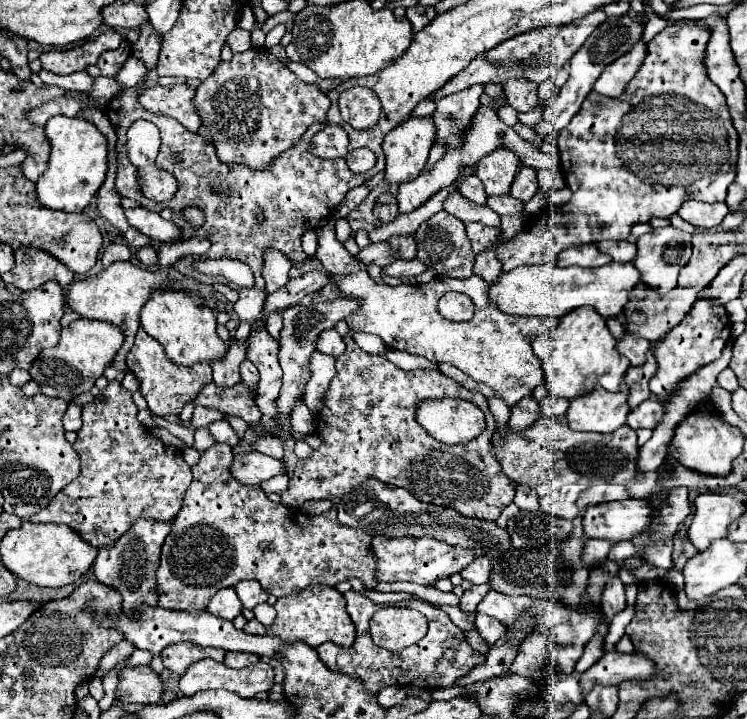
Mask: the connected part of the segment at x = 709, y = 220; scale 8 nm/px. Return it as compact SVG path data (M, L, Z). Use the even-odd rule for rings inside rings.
M686 200L676 214L684 222L688 222L692 226L698 226L698 228L714 228L714 226L718 226L724 220L724 216L728 212L730 210L728 210L726 202L720 202L720 204L704 204L704 202L698 202L698 200Z

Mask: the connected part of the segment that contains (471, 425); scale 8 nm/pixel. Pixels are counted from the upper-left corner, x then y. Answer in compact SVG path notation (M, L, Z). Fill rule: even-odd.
M458 398L420 402L416 406L416 422L446 444L474 440L486 428L484 412L476 404Z

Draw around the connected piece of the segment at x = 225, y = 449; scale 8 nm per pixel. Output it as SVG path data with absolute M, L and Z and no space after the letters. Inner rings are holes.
M214 444L200 456L200 462L192 466L192 486L188 488L184 506L162 544L160 566L156 570L158 604L162 608L176 608L186 612L204 610L218 590L236 586L242 580L260 582L260 586L276 598L302 592L310 584L334 586L342 580L348 580L350 576L356 576L368 588L378 584L374 576L376 562L372 560L370 534L360 528L340 526L334 508L320 516L308 516L302 510L298 512L286 508L284 504L270 502L260 486L244 486L232 480L230 464L232 448L228 444Z

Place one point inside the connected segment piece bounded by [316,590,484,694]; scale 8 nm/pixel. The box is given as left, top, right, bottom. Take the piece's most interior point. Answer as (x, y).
(443, 655)

